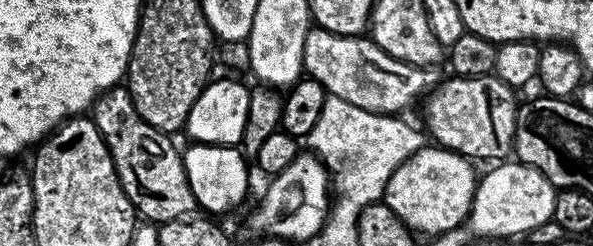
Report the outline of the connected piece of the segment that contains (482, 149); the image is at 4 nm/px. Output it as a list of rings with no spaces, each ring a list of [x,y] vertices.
[[[451,75],[437,85],[425,97],[426,128],[425,131],[435,136],[441,147],[458,152],[471,161],[492,160],[502,162],[514,148],[517,130],[517,112],[520,105],[515,89],[505,84],[496,75],[456,76]]]

